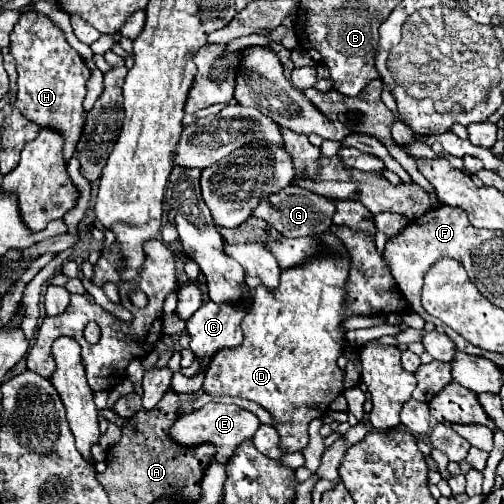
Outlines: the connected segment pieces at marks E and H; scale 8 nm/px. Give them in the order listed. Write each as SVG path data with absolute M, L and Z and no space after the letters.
M210 402L210 404L194 410L194 412L184 414L182 418L178 418L174 422L174 426L170 428L170 438L182 446L196 446L202 442L212 442L216 446L214 458L218 458L218 462L226 464L226 460L234 454L236 446L240 442L252 438L254 432L258 430L258 426L260 426L260 420L252 412L248 412L236 404L214 404L214 402Z
M26 12L14 24L10 34L10 52L18 70L18 94L14 106L42 128L58 128L64 136L64 158L68 160L80 140L84 126L82 100L86 96L86 82L90 70L80 54L66 42L62 30L44 14Z

